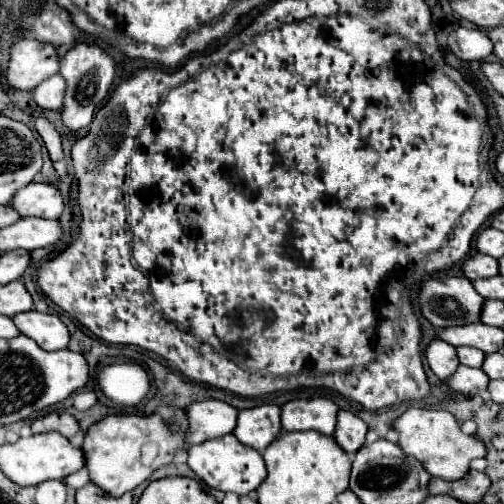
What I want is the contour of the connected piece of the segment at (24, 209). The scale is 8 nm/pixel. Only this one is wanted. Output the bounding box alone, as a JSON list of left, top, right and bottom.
[11,183,63,219]

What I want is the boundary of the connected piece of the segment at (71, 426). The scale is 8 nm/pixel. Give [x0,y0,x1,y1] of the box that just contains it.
[31,413,79,439]

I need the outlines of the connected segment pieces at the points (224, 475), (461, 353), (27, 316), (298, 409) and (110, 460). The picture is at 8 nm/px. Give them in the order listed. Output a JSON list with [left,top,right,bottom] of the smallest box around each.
[[187,435,267,495],[457,347,485,367],[13,311,69,351],[281,397,339,435],[83,405,189,497]]

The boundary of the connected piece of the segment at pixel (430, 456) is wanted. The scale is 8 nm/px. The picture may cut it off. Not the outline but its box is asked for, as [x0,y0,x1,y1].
[395,407,487,481]

